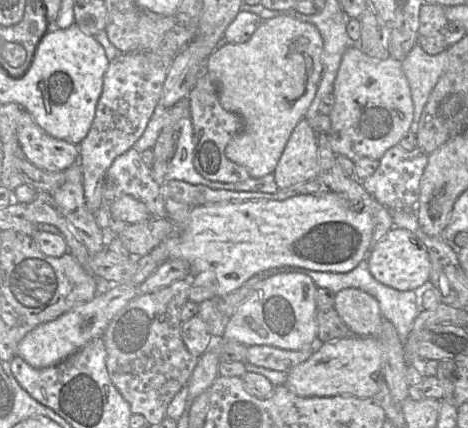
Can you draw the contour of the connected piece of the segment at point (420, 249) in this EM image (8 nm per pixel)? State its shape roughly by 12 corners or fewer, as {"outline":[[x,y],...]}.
{"outline":[[393,227],[369,251],[372,276],[400,291],[429,282],[428,251]]}

